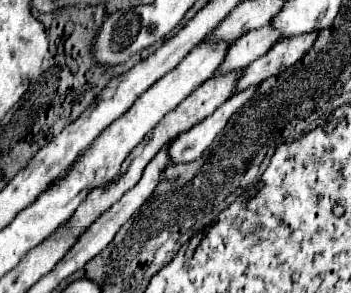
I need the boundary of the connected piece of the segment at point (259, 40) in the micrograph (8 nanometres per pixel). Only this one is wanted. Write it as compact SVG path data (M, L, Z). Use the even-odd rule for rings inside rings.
M270 23L244 33L240 39L232 43L222 63L222 69L218 69L216 73L226 73L226 71L248 67L250 63L254 63L254 59L260 59L278 39L280 39L280 31L272 27Z

